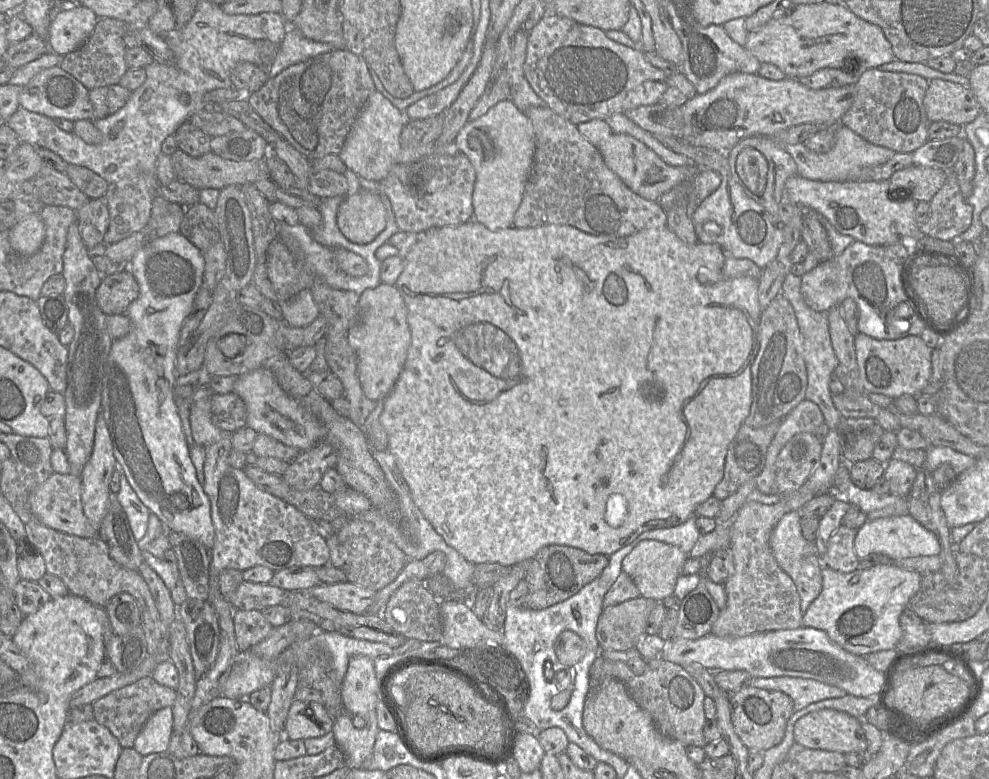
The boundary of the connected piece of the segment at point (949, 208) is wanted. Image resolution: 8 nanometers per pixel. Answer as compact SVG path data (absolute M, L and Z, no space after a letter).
M948 171L944 185L929 203L929 219L919 226L922 235L942 241L957 241L970 227L973 207L963 198L953 171Z

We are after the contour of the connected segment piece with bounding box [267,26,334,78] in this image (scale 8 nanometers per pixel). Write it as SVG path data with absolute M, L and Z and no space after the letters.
M290 26L267 75L273 78L291 65L333 50L330 44L310 40L299 29Z

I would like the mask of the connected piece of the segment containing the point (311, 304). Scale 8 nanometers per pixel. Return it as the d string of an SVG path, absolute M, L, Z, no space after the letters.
M310 289L302 290L294 298L281 303L280 306L282 320L293 327L305 328L320 315Z

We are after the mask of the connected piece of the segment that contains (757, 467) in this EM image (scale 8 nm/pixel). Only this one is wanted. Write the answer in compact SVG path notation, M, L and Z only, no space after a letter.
M781 419L761 428L744 424L729 444L725 457L724 473L713 495L723 501L747 481L756 478L765 465L767 449L777 433Z

